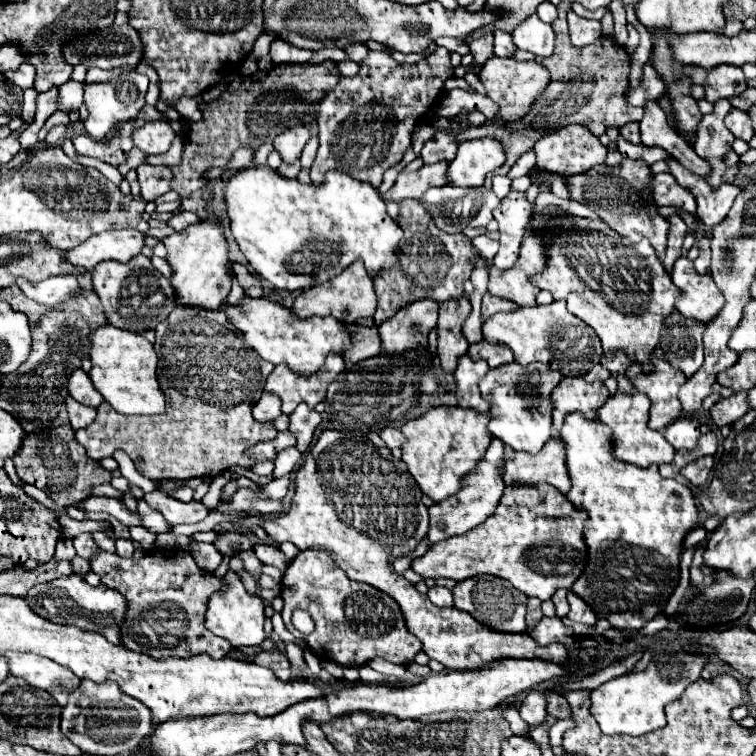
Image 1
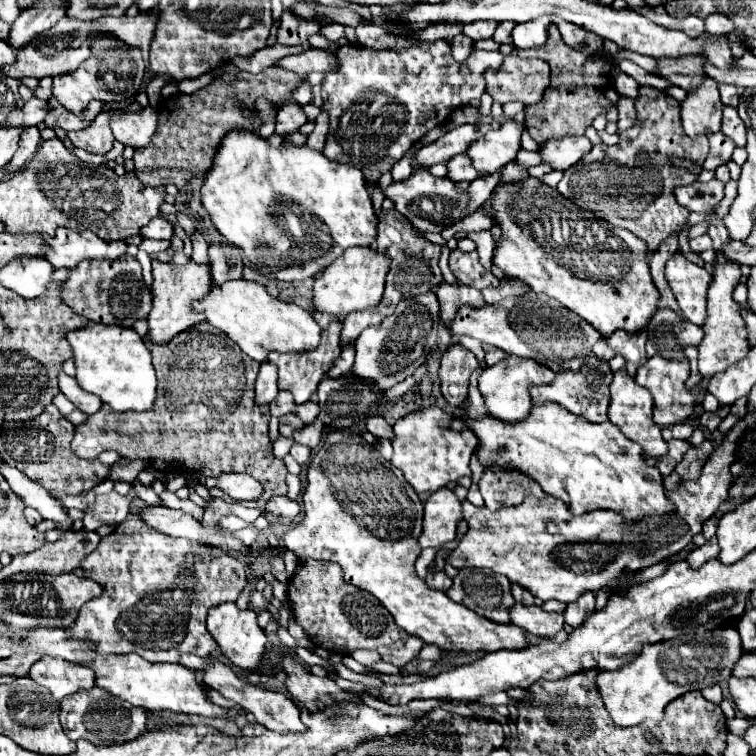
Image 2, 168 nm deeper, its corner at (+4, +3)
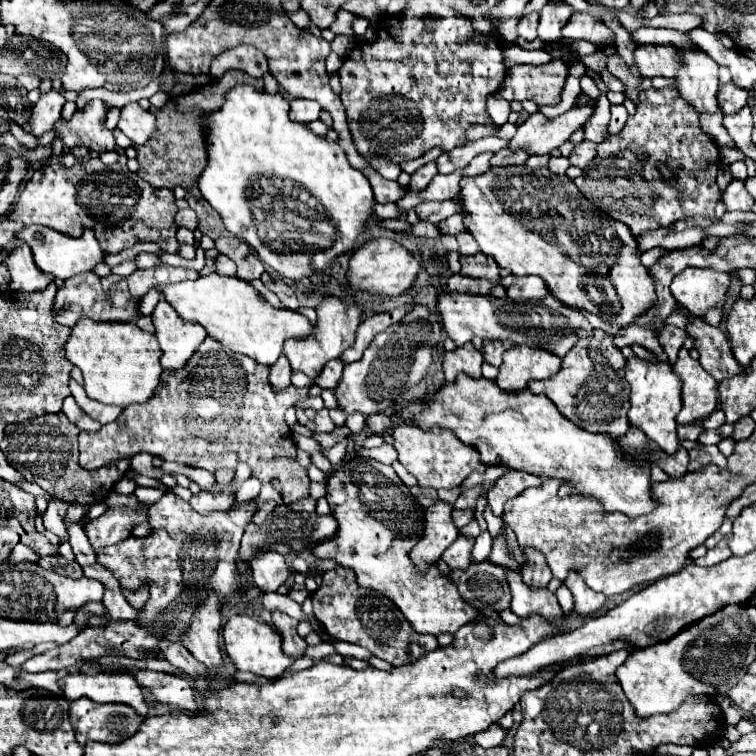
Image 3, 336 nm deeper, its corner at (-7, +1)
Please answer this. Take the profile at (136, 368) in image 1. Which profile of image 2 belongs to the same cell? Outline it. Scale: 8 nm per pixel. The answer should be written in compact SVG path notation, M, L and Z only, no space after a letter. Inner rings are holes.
M91 322L85 328L69 332L65 338L73 350L73 362L77 368L75 380L85 392L99 396L117 412L145 412L153 408L157 378L151 364L151 352L133 328Z

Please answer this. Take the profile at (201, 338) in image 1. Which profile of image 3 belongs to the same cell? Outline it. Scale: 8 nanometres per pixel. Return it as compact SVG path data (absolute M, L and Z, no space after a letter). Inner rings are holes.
M216 346L216 348L210 348L210 350L196 350L196 354L192 356L192 360L188 360L188 364L184 364L184 368L180 368L178 372L168 372L168 370L164 370L162 372L162 382L160 382L160 386L156 388L156 392L154 392L154 396L146 402L146 404L138 404L138 406L132 406L132 408L126 408L122 414L120 414L120 420L116 420L116 422L112 422L112 424L108 424L108 426L102 426L98 432L94 432L94 434L90 434L90 432L80 432L80 436L78 436L78 442L80 442L80 464L84 466L84 468L88 468L88 470L96 470L96 468L102 468L104 464L108 464L108 462L112 462L112 460L122 460L122 458L132 458L134 454L138 454L138 452L148 452L148 454L152 454L152 456L158 456L158 458L162 458L162 460L170 460L170 462L178 462L178 464L186 464L186 466L194 466L194 468L204 468L204 470L208 470L208 472L216 472L218 468L236 468L238 464L248 464L250 468L252 468L252 476L254 478L258 478L260 482L272 482L272 480L276 480L276 482L280 482L280 490L284 492L284 500L286 502L296 502L296 500L300 500L300 498L306 498L308 496L308 476L306 476L306 470L304 468L300 468L296 462L294 462L294 458L296 458L296 446L294 446L294 442L292 442L292 438L290 438L290 428L286 426L286 422L284 422L284 412L294 404L294 402L298 402L298 400L304 400L308 396L308 388L294 388L294 386L290 386L290 388L286 388L284 392L280 392L280 394L276 394L274 390L272 390L272 386L270 386L270 382L268 382L268 366L262 366L262 364L258 364L256 360L252 360L252 358L246 358L246 356L236 356L234 352L224 352L224 348L220 348L220 346ZM280 460L290 460L290 464L278 464Z

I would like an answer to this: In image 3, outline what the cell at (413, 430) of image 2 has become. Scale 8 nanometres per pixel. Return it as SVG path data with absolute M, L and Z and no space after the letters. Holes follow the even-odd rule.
M400 424L392 430L392 438L398 460L418 480L422 488L456 488L472 472L484 472L484 464L480 462L480 454L476 452L476 448L464 444L462 440L456 440L456 436L444 428L422 430L414 424Z

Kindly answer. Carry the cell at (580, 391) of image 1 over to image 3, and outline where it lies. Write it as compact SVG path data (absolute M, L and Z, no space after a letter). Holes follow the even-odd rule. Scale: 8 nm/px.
M594 330L594 336L590 340L578 340L576 346L566 354L566 358L562 360L562 368L556 376L548 380L534 380L528 384L528 390L534 394L548 396L558 406L558 410L564 416L568 416L568 420L576 422L584 430L612 432L614 436L622 436L630 428L628 418L626 418L626 412L630 408L630 384L624 378L624 364L626 364L626 358L612 344L612 336L604 334L602 330Z

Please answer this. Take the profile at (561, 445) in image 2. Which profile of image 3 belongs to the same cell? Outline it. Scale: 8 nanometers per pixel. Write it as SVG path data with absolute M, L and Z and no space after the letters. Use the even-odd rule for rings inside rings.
M460 374L454 384L444 384L430 402L412 404L408 418L424 430L434 426L452 430L464 444L476 446L486 466L496 464L560 480L560 498L574 494L596 498L604 512L624 512L628 516L648 514L656 508L650 466L636 466L624 454L616 436L576 428L544 394L526 390L514 396L500 390L494 380L472 380Z

